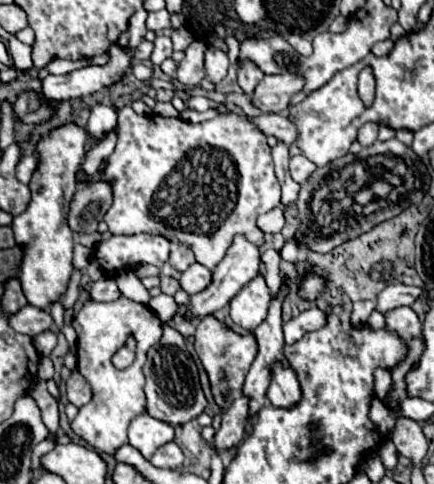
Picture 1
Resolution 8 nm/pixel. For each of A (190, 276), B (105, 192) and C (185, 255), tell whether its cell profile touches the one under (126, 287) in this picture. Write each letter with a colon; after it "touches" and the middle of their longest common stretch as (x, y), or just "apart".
A: apart
B: apart
C: apart

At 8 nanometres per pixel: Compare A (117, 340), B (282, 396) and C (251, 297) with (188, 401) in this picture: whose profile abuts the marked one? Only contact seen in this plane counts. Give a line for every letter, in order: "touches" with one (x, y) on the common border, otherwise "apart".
A: touches (143, 366)
B: apart
C: apart

